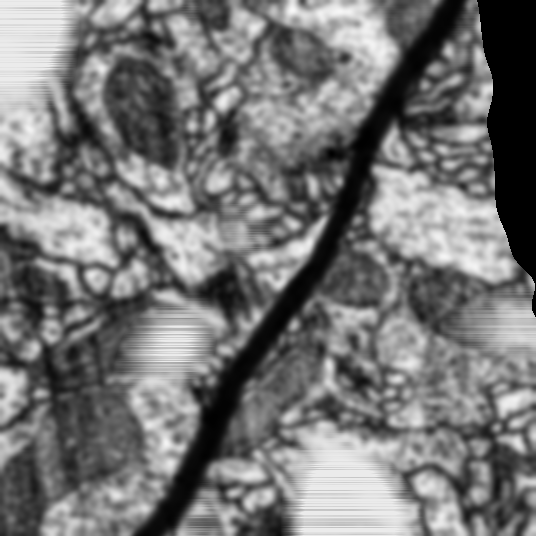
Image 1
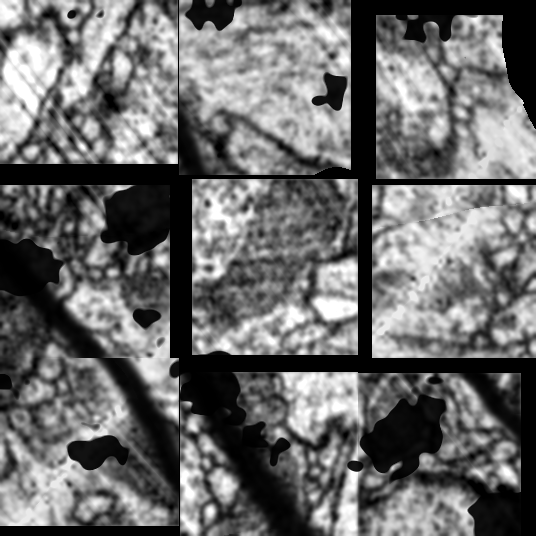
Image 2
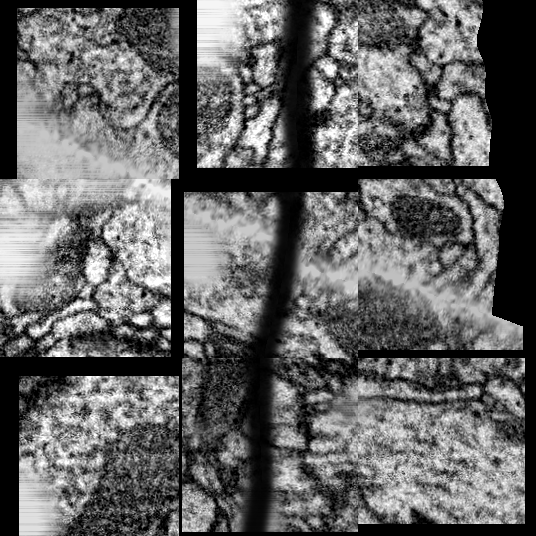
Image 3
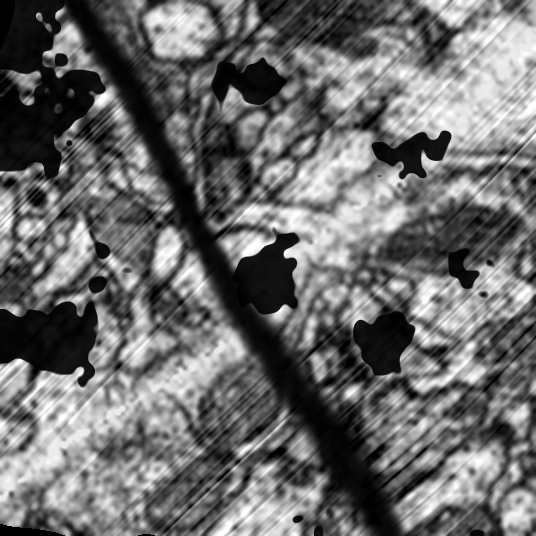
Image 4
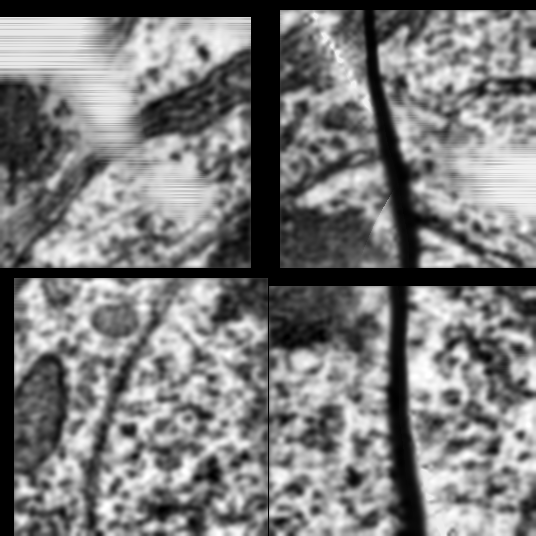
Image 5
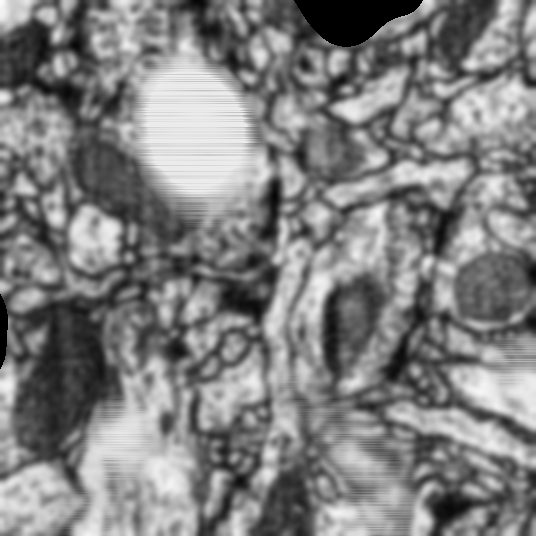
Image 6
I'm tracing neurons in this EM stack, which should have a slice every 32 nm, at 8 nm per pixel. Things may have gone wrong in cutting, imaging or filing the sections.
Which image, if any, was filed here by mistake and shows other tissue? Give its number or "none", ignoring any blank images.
5

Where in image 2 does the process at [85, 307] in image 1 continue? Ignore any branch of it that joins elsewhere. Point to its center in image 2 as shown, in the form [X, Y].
[48, 366]

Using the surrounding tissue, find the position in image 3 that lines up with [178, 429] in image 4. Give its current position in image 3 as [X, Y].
[140, 101]

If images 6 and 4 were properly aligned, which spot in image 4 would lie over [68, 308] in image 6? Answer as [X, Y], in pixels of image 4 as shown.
[257, 1]

